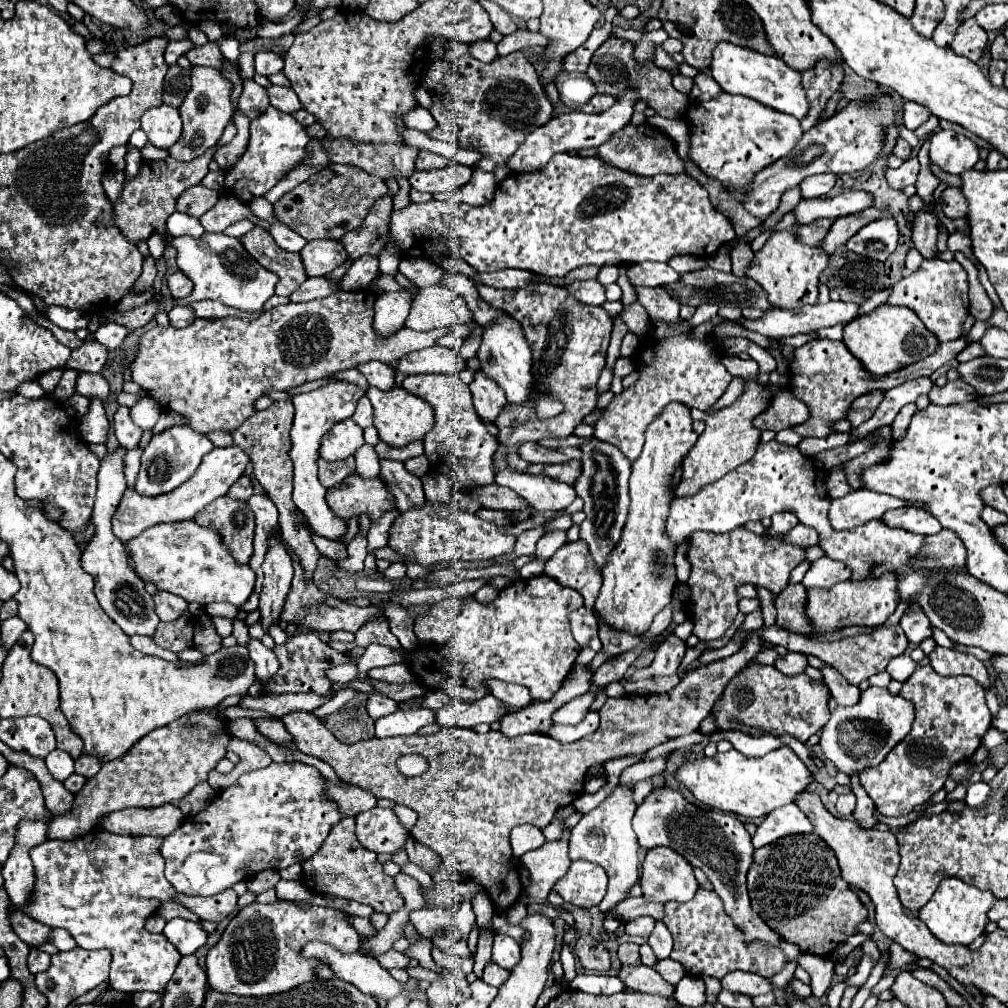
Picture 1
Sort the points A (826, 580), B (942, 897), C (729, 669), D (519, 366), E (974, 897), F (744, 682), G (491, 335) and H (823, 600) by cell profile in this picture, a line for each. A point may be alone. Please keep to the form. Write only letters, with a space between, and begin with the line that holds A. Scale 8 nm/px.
A
B E
C
D G
F
H

